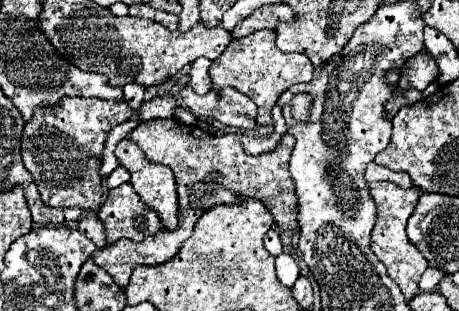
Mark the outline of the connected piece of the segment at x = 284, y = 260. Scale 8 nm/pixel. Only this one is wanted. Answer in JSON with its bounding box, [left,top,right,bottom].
[277,253,299,287]

